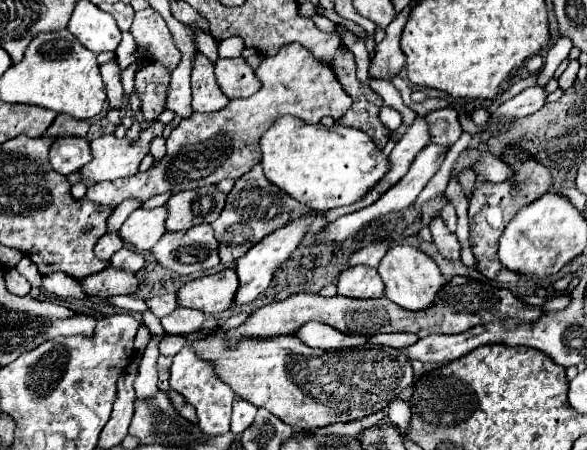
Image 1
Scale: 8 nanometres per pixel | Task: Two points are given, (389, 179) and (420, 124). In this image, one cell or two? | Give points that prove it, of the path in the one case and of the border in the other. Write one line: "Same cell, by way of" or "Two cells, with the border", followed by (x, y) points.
Same cell, by way of (403, 167)

